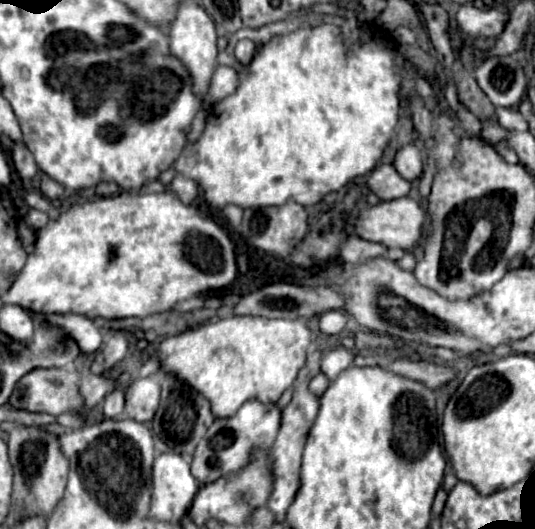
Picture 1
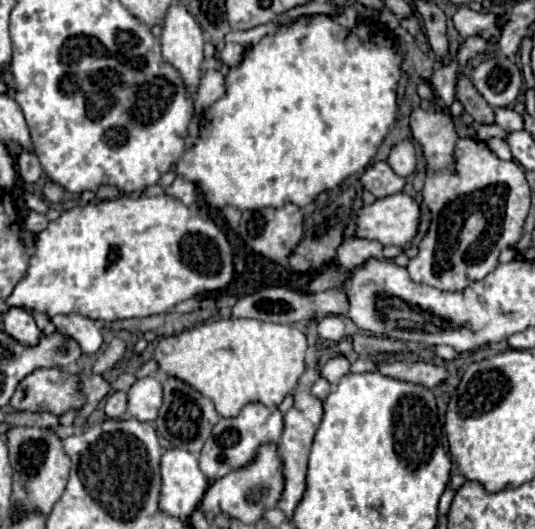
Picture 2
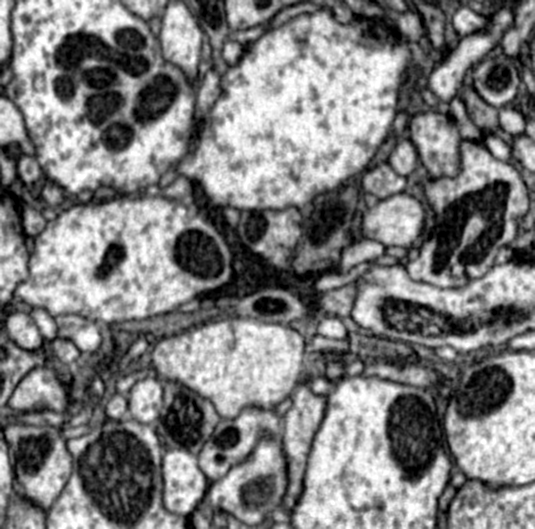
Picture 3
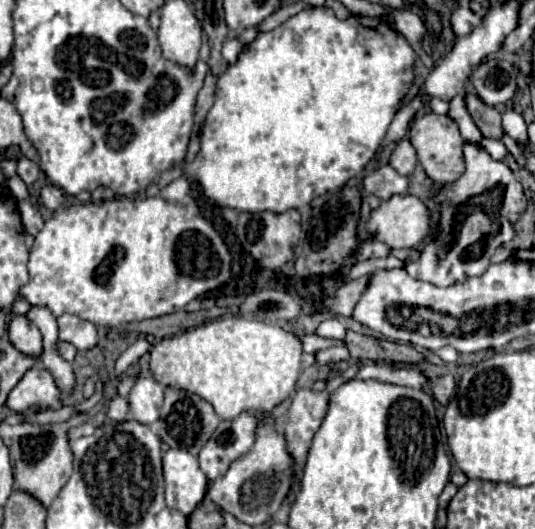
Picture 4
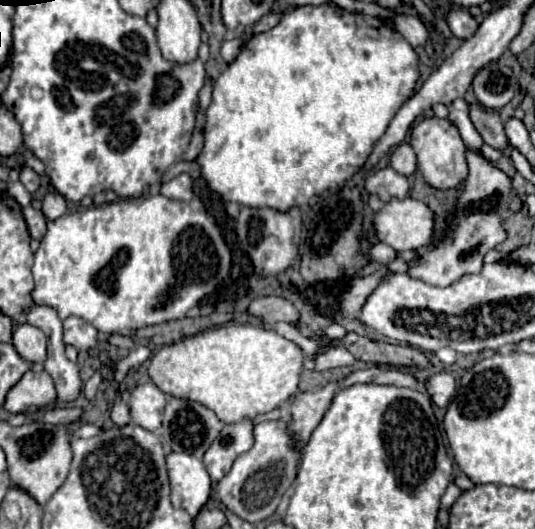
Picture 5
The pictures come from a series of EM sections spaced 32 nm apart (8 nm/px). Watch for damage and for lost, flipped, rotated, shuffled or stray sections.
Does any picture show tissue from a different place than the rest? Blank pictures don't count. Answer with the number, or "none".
none

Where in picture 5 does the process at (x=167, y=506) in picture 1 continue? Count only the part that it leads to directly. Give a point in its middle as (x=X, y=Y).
(x=191, y=485)

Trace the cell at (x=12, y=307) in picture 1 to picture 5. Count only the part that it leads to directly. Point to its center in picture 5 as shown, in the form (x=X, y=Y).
(x=31, y=343)

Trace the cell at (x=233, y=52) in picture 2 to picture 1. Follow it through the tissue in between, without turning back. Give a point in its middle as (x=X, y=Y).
(x=245, y=50)

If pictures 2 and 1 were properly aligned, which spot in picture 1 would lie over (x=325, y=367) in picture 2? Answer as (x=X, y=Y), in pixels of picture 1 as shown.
(x=325, y=361)

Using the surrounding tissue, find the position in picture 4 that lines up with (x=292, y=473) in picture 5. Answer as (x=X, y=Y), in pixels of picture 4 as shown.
(x=294, y=478)

